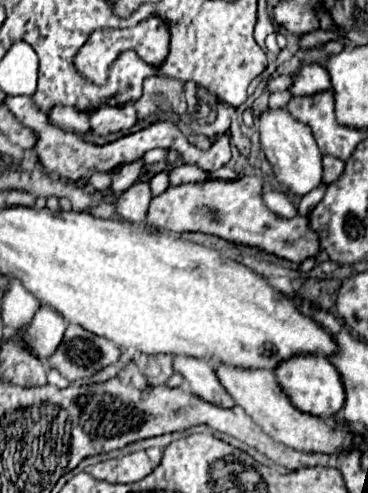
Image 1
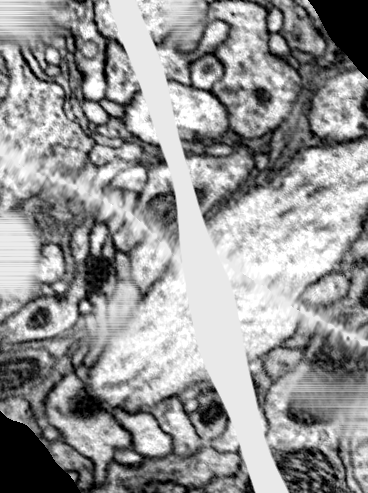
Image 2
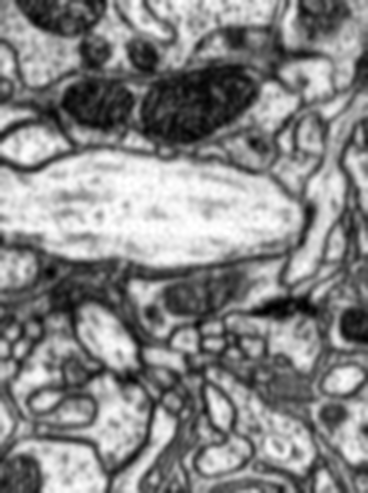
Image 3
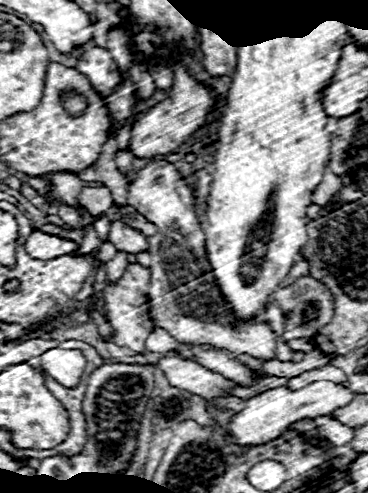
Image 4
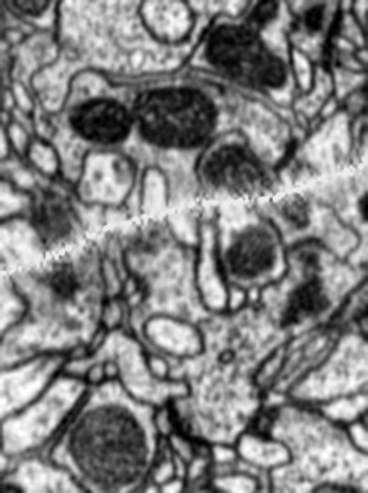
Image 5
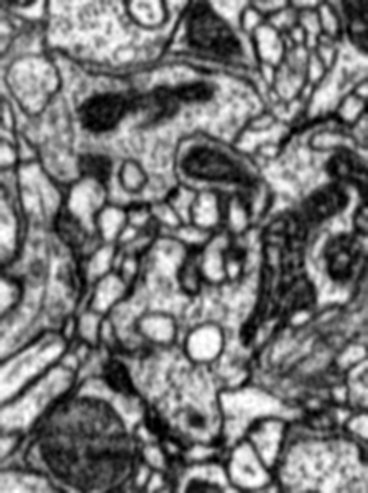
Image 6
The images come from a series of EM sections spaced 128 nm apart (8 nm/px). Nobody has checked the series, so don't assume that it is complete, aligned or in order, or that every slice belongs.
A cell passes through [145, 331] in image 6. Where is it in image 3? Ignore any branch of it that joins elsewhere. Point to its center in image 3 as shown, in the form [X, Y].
[163, 305]

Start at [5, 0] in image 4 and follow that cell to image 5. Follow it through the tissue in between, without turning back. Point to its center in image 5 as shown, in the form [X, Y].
[25, 432]

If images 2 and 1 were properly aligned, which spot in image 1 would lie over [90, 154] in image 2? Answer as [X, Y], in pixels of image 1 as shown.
[223, 123]

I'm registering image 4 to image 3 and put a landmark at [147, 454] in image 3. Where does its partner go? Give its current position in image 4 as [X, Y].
[21, 167]

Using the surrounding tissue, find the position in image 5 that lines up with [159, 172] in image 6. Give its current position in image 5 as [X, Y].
[178, 186]

